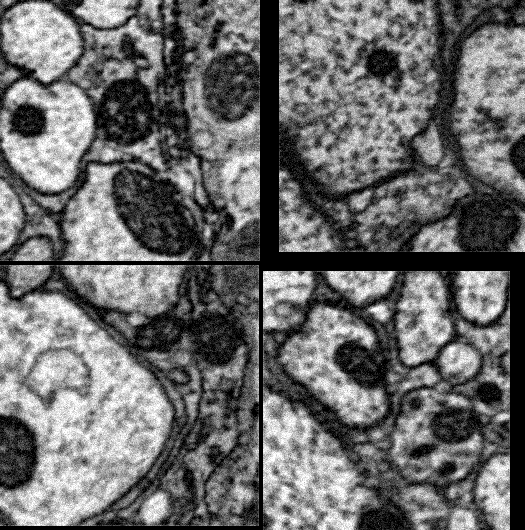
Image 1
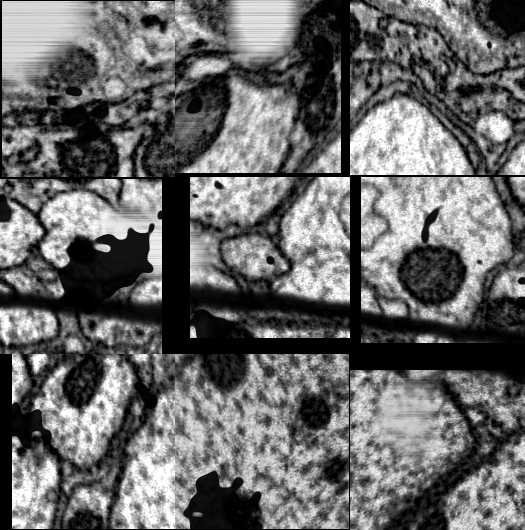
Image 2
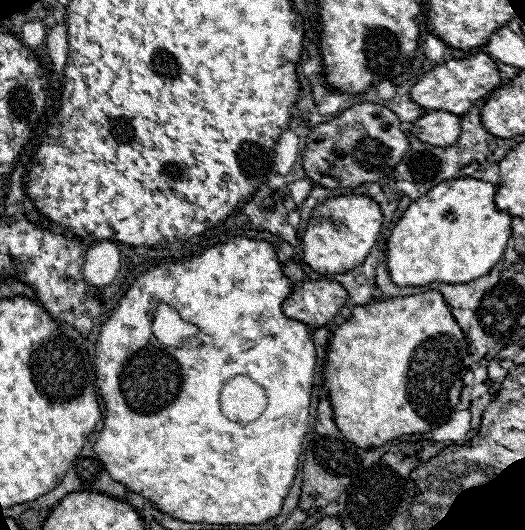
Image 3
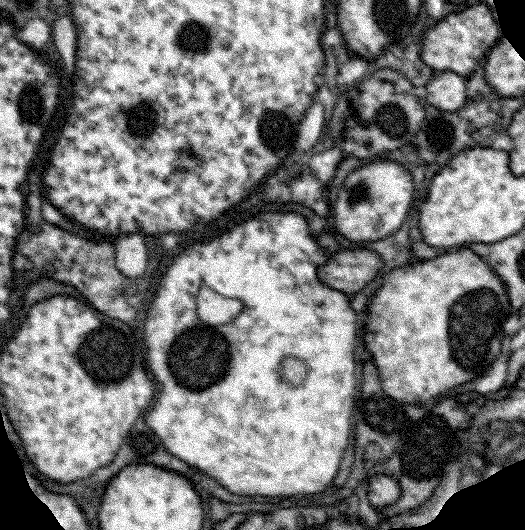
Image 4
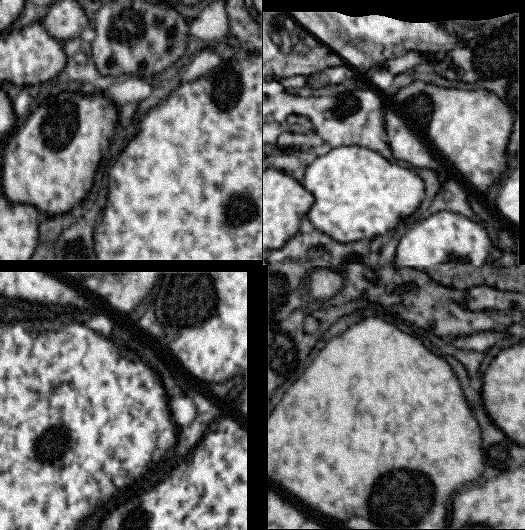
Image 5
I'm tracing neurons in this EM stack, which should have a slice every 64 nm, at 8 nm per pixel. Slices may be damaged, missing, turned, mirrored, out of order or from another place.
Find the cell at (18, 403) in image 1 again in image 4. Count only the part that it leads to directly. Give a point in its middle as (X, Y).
(224, 406)

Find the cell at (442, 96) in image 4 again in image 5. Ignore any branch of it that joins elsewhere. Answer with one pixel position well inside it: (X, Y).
(66, 21)

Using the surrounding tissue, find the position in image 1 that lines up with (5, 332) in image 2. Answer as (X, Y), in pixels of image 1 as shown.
(407, 304)

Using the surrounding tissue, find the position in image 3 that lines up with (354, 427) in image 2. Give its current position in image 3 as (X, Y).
(143, 183)

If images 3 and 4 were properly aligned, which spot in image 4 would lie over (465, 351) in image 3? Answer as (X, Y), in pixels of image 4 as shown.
(507, 302)

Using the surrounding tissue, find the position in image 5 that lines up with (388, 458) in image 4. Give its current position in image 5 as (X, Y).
(301, 307)

